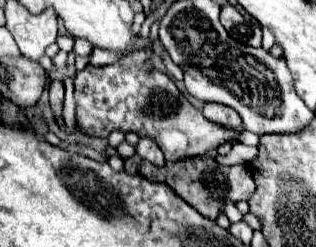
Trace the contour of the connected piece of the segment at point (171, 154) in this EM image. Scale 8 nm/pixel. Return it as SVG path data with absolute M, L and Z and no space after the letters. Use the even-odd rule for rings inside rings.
M117 61L113 65L93 65L89 63L83 71L77 71L75 75L75 121L77 131L93 137L109 137L111 131L123 131L123 133L137 133L139 137L149 137L157 143L157 147L163 151L165 161L179 161L195 155L205 155L209 149L217 149L227 139L237 139L239 131L231 131L227 127L221 127L217 123L211 123L203 117L199 109L195 109L183 93L175 87L175 83L161 73L159 69L145 69L135 67L125 61ZM177 131L183 133L183 137L177 137Z

